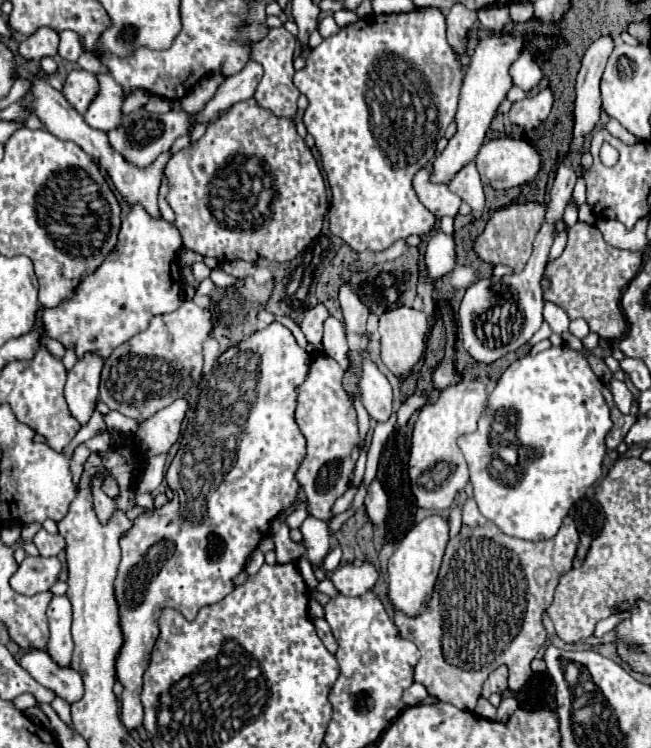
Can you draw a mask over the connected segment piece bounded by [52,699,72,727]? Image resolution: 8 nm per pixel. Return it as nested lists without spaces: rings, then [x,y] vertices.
[[[54,699],[54,703],[52,703],[52,707],[54,707],[54,711],[58,713],[58,717],[68,725],[68,727],[72,727],[72,717],[70,717],[70,705],[68,703],[64,703],[64,699]]]

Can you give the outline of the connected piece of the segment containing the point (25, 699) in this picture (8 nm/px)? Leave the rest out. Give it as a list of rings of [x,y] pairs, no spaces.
[[[22,693],[22,695],[18,695],[12,703],[14,703],[20,711],[24,711],[24,709],[28,709],[28,707],[38,705],[38,701],[36,701],[36,697],[34,697],[32,693]]]

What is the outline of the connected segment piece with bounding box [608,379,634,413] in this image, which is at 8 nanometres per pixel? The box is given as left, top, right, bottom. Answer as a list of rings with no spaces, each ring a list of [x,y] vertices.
[[[610,381],[608,383],[608,389],[610,393],[614,395],[614,401],[616,401],[616,407],[622,411],[622,413],[628,413],[632,409],[632,403],[634,403],[634,397],[632,393],[628,391],[628,387],[622,383],[622,381]]]

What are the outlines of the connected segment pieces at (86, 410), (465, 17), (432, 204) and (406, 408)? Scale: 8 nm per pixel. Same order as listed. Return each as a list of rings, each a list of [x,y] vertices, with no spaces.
[[[86,355],[78,359],[68,373],[64,397],[72,417],[84,427],[94,413],[98,401],[98,383],[102,371],[102,359],[98,355]]]
[[[454,5],[450,9],[450,13],[446,15],[446,23],[448,23],[448,43],[454,49],[454,53],[460,57],[462,69],[468,67],[470,57],[466,53],[468,47],[468,31],[474,25],[474,21],[478,19],[476,11],[468,11],[466,7]]]
[[[418,171],[416,173],[416,177],[414,177],[414,191],[416,191],[418,199],[422,201],[422,205],[432,215],[436,215],[438,219],[442,219],[444,215],[448,215],[448,217],[454,219],[458,215],[460,197],[456,193],[452,193],[448,189],[448,185],[430,183],[426,171]]]
[[[416,391],[414,395],[410,395],[398,409],[398,421],[396,421],[396,427],[402,427],[408,423],[408,419],[412,417],[412,413],[416,413],[418,409],[422,409],[424,405],[428,403],[428,395]]]

